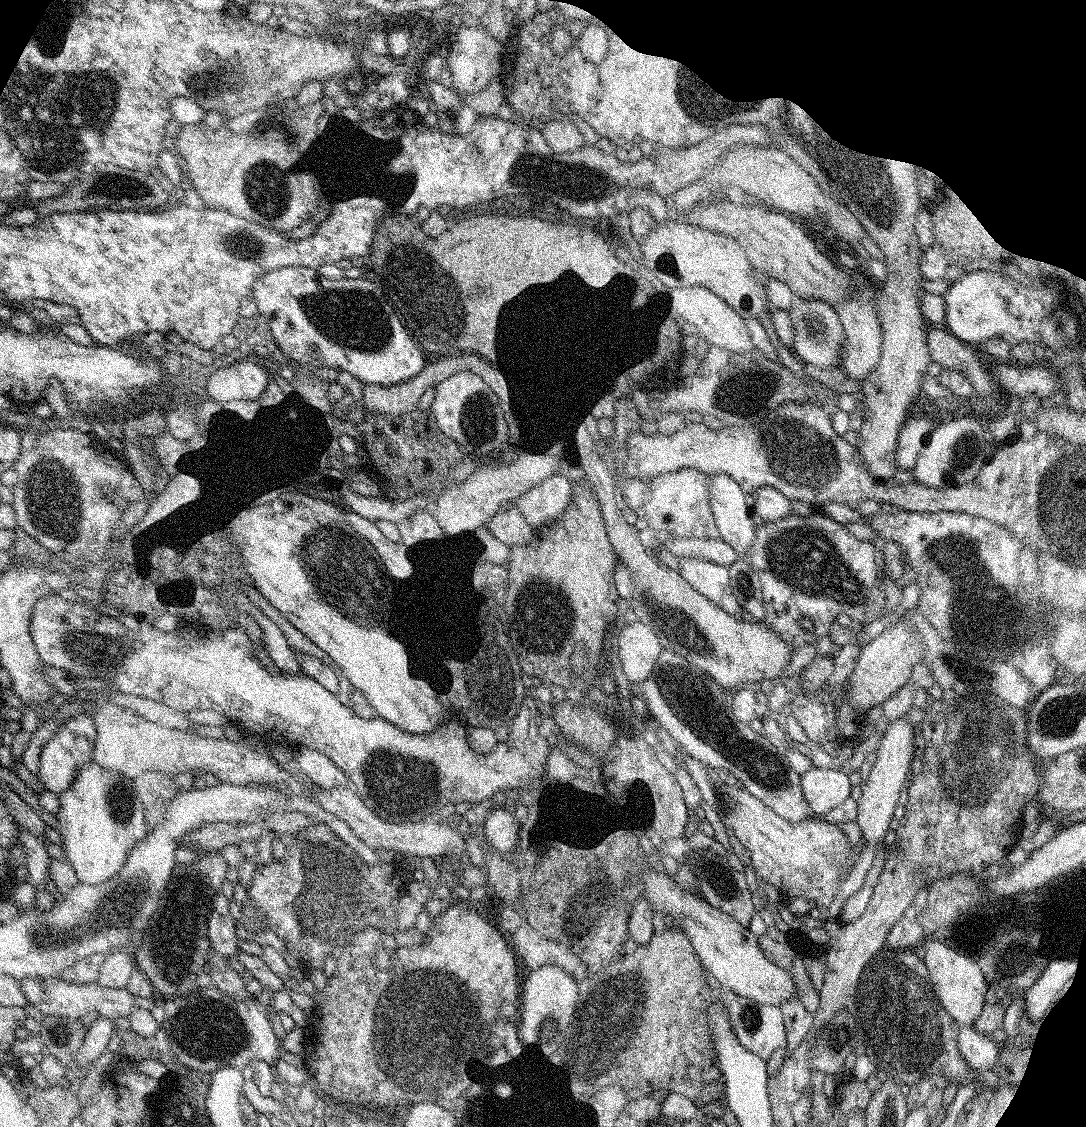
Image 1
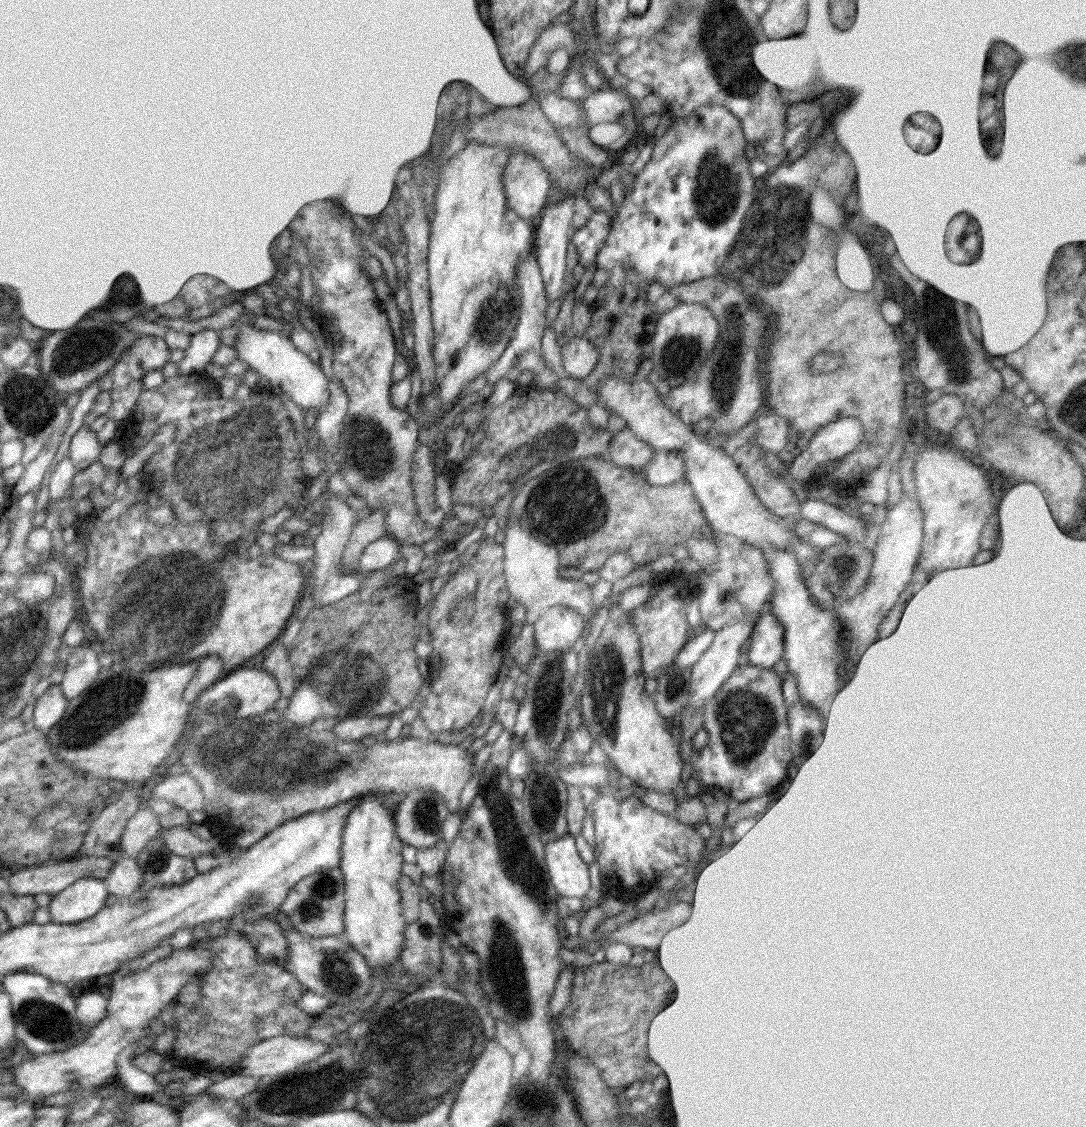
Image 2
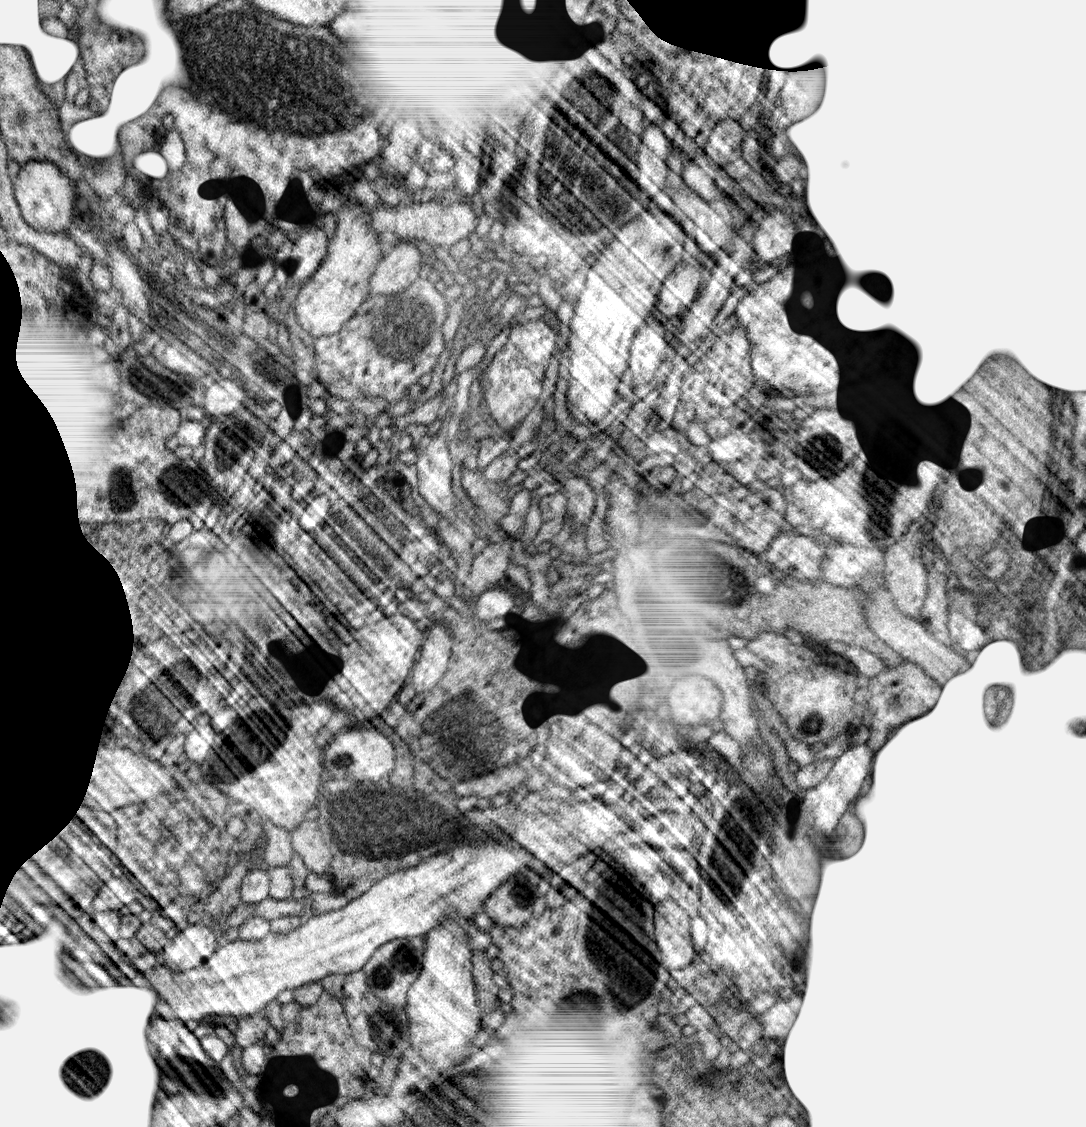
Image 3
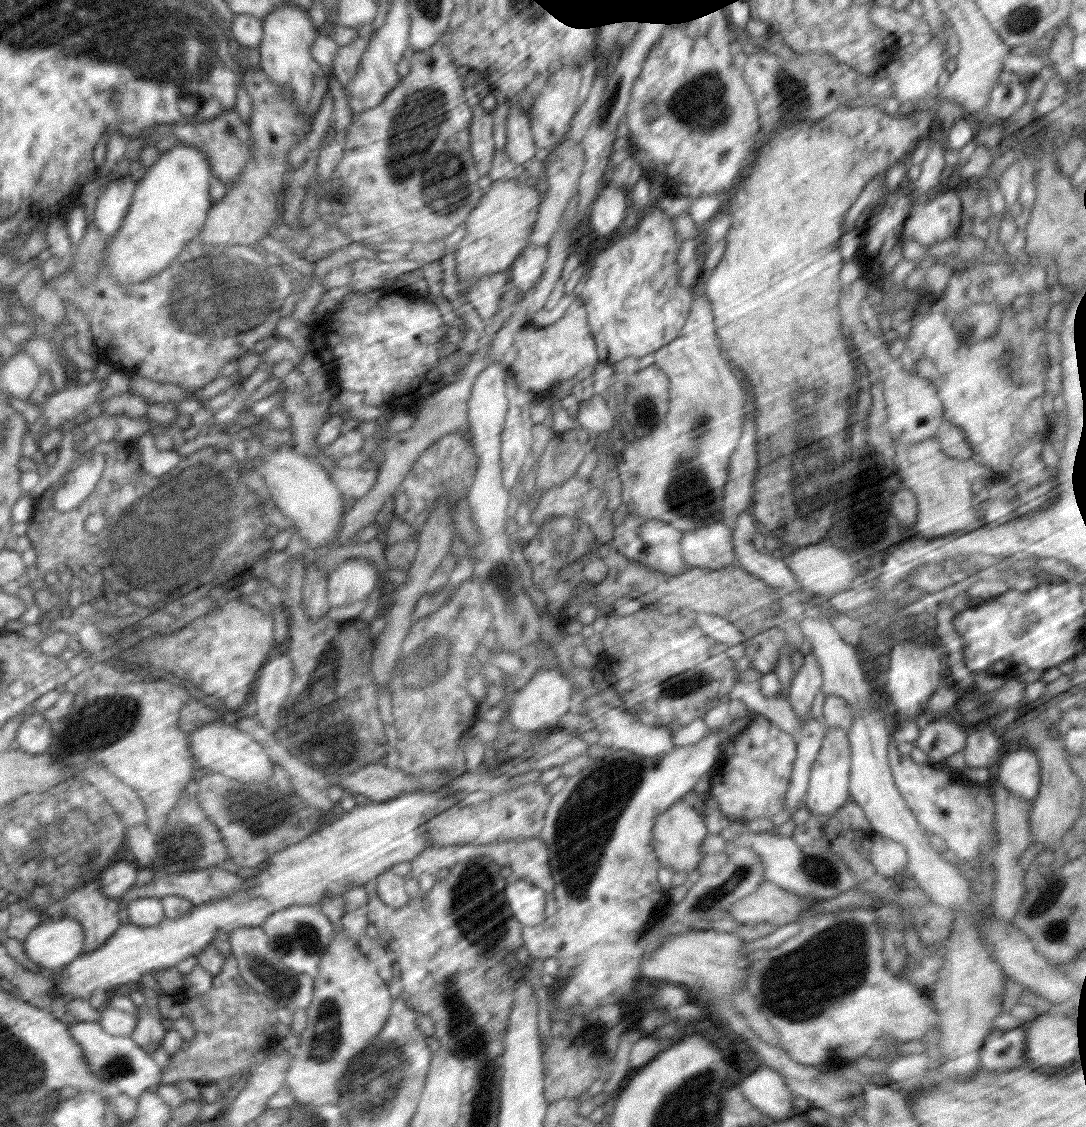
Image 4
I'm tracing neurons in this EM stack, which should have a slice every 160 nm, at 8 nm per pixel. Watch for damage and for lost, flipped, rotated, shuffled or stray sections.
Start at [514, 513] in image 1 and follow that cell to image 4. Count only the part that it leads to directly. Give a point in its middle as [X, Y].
[656, 544]

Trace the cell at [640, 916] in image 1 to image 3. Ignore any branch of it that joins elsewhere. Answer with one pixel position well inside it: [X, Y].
[508, 779]

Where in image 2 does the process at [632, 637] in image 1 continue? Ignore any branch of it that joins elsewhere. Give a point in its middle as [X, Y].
[556, 630]

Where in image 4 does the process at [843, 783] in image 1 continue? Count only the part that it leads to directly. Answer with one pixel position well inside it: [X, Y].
[529, 903]

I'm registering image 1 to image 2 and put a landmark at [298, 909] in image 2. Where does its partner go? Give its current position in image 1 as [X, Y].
[760, 1049]

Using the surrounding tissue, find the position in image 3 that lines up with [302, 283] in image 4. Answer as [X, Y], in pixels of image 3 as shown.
[461, 310]

